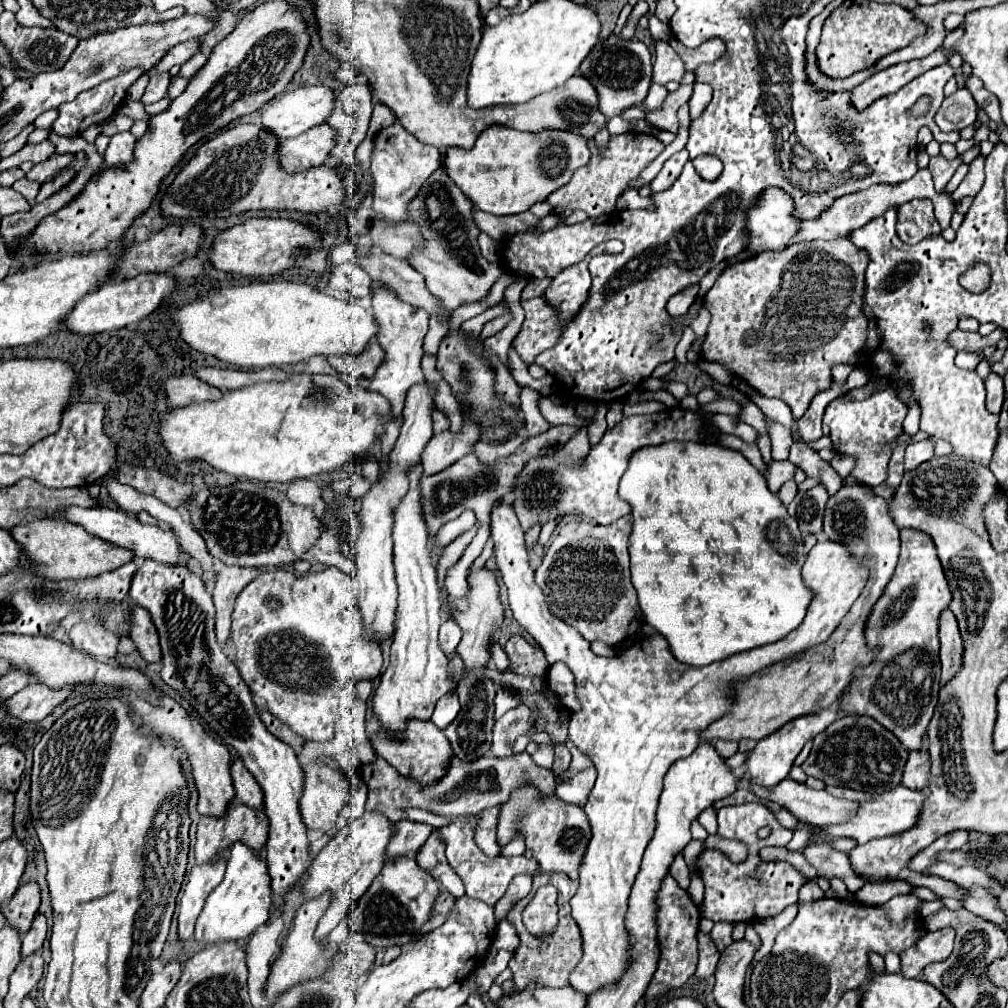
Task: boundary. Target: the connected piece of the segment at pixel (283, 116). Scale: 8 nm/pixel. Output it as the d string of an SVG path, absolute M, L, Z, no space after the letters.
M300 87L296 91L290 91L290 93L284 93L284 95L272 99L266 105L260 123L264 127L268 127L282 141L288 137L298 137L298 135L306 133L308 129L318 127L328 121L328 117L334 111L334 99L336 99L336 95L330 87Z

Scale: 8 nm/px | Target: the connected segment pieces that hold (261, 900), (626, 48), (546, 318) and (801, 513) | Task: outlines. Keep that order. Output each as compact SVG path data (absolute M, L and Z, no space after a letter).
M236 841L230 849L226 875L222 883L208 895L206 905L196 921L194 939L204 941L204 943L244 939L256 927L268 921L270 907L272 907L272 887L270 887L266 859L260 853L246 847L242 841Z
M610 35L600 41L592 51L590 57L580 65L580 75L592 81L594 89L600 97L600 109L610 119L620 115L624 109L642 103L648 95L650 81L652 81L652 61L650 51L642 41L624 41L618 35Z
M544 297L522 301L522 307L526 311L526 319L522 323L522 331L514 339L514 349L526 365L532 365L536 355L558 343L566 323L562 325L558 321L558 309L548 305Z
M816 485L804 493L798 493L794 501L788 505L788 513L798 521L802 535L822 533L826 501L828 501L826 489L822 485Z

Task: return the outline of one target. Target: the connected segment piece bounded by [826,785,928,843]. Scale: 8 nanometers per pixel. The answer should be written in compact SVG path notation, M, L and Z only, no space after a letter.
M900 785L898 789L892 789L890 793L884 793L880 797L876 797L874 801L864 801L860 803L860 809L856 813L854 819L850 819L848 823L842 825L828 825L826 837L830 839L838 839L838 837L852 837L858 843L866 843L870 839L880 839L880 837L890 837L890 835L898 835L904 833L908 829L912 829L922 813L922 805L928 797L928 791L914 791L914 789L906 789L904 785Z

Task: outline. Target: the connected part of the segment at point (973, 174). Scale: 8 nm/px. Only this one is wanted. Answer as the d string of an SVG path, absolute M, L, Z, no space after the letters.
M976 157L972 163L970 163L970 169L964 177L964 181L958 185L958 189L954 191L954 201L962 199L966 196L975 197L982 189L985 181L984 171L984 157Z

